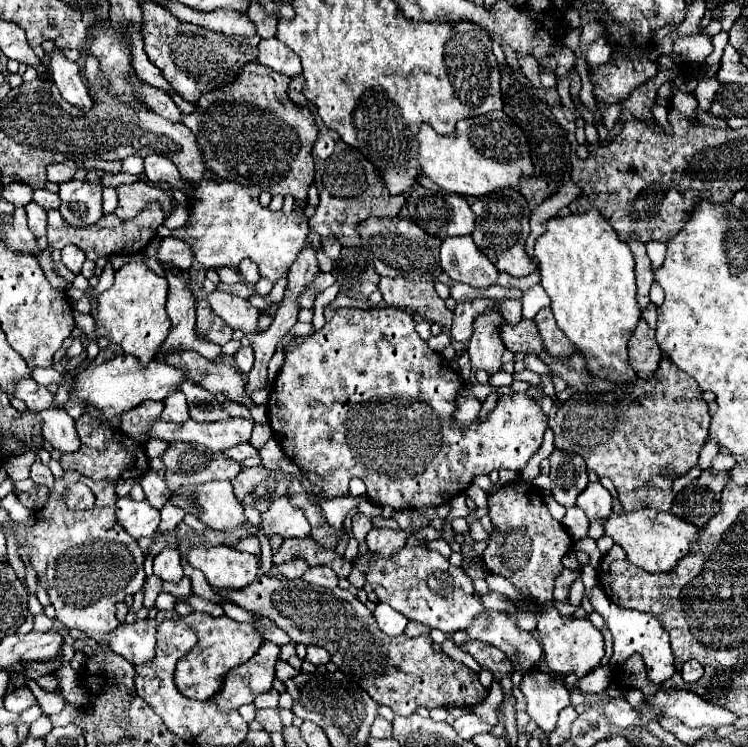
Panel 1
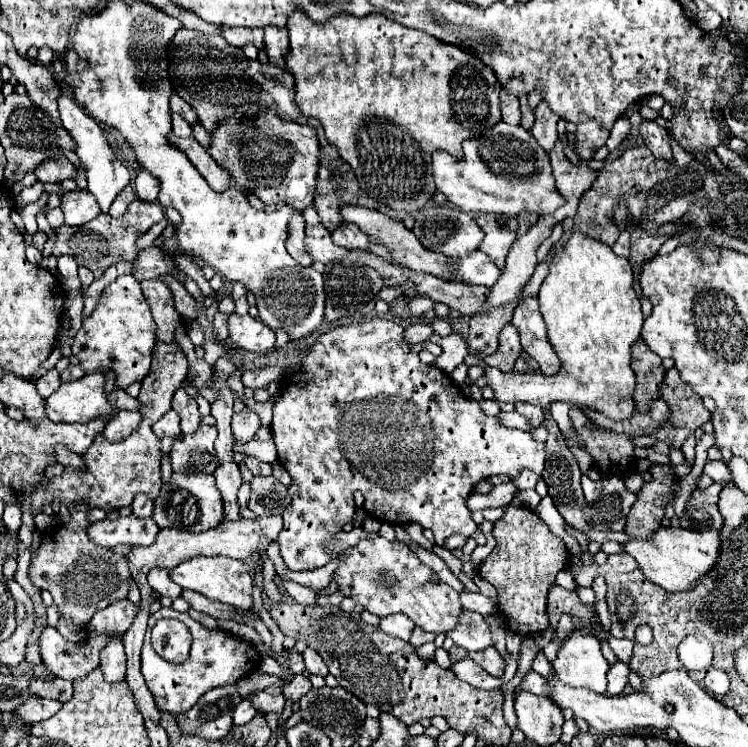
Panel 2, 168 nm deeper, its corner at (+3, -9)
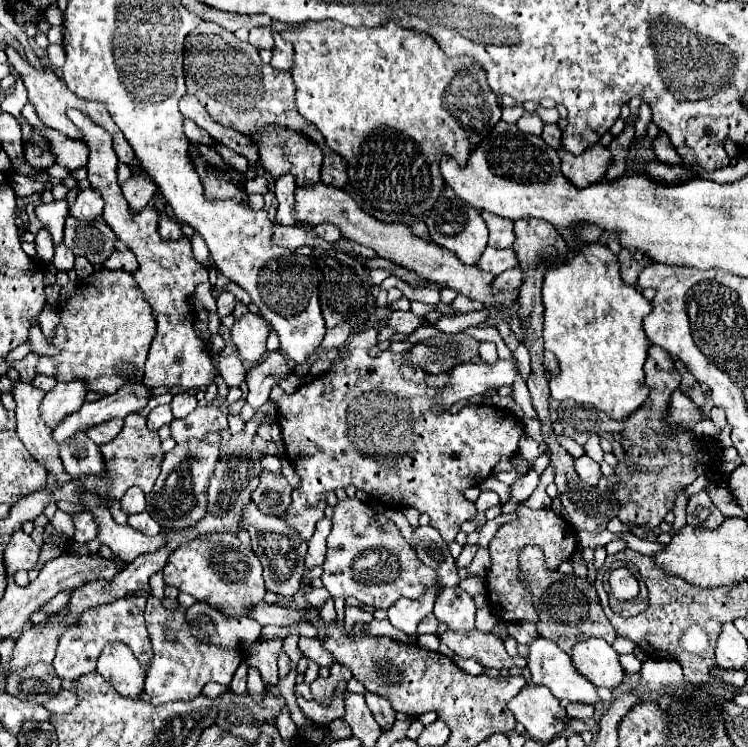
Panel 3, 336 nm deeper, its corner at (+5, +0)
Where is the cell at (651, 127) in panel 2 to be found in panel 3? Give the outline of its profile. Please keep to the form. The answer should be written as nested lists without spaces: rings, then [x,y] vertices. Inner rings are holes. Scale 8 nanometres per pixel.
[[[660,134],[656,140],[652,140],[652,150],[654,150],[656,158],[664,164],[682,164],[682,158],[676,154],[674,146],[670,144],[670,140],[664,134]]]

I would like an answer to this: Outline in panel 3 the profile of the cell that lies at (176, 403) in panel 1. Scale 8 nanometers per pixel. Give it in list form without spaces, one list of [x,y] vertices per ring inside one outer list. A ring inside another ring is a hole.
[[[166,404],[166,406],[156,406],[156,408],[150,412],[150,416],[148,416],[148,428],[150,428],[150,430],[158,430],[160,426],[170,424],[172,420],[174,420],[174,416],[172,416],[172,410],[170,410],[168,404]]]

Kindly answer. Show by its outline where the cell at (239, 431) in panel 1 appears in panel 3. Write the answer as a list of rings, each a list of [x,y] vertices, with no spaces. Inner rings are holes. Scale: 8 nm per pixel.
[[[280,352],[266,354],[266,358],[260,364],[256,364],[246,376],[246,384],[248,384],[246,402],[252,408],[260,408],[268,400],[272,386],[278,386],[280,380],[288,378],[290,374],[294,374],[294,370],[288,366],[286,358]]]

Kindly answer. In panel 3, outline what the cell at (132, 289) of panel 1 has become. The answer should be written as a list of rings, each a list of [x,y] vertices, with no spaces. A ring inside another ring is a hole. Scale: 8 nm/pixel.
[[[100,268],[88,278],[68,282],[60,288],[58,314],[60,324],[54,328],[50,340],[50,344],[60,350],[52,356],[56,380],[82,380],[88,390],[102,396],[114,394],[128,382],[142,382],[156,322],[132,274]]]

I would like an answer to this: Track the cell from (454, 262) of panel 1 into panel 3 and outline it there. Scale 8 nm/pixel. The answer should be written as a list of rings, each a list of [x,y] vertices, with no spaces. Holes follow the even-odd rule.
[[[486,248],[482,258],[478,260],[478,268],[486,270],[486,272],[492,272],[494,276],[502,274],[510,268],[518,266],[518,256],[512,248],[506,248],[506,250],[496,250],[496,248]]]

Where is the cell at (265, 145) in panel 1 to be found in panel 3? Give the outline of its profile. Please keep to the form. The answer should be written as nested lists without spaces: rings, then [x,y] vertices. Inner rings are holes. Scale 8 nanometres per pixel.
[[[266,128],[264,132],[258,132],[254,138],[256,138],[258,150],[260,150],[260,166],[270,176],[278,178],[286,172],[292,172],[298,186],[308,186],[308,184],[320,182],[322,150],[312,140],[308,140],[306,136],[302,136],[294,130],[286,130],[286,128]]]

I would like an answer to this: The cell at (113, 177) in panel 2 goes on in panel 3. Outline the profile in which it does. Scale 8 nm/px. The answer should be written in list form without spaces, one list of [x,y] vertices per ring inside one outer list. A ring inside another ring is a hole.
[[[68,110],[68,118],[82,130],[84,142],[90,148],[88,158],[88,182],[92,188],[96,188],[106,206],[102,218],[108,222],[108,226],[114,230],[116,238],[126,244],[128,250],[132,250],[140,262],[138,270],[132,274],[138,288],[144,292],[146,302],[152,308],[152,314],[156,318],[156,336],[150,346],[150,354],[146,360],[146,372],[144,372],[144,384],[150,388],[160,386],[184,386],[188,390],[202,388],[214,382],[218,376],[212,358],[208,354],[208,348],[204,340],[200,340],[194,332],[194,314],[190,308],[190,300],[194,294],[194,288],[200,282],[208,282],[208,270],[196,262],[190,246],[190,238],[182,236],[176,242],[166,242],[158,236],[158,212],[153,206],[147,205],[141,213],[133,216],[128,210],[128,202],[122,196],[120,184],[116,180],[118,170],[118,158],[112,150],[112,138],[110,134],[96,126],[88,116],[84,116],[80,110]]]

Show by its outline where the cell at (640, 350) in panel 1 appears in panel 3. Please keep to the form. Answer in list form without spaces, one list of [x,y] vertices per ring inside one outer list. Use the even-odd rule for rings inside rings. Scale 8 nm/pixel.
[[[650,346],[644,372],[646,384],[652,392],[648,400],[642,404],[642,408],[636,410],[628,420],[624,420],[622,446],[628,456],[628,464],[620,462],[618,466],[614,466],[618,484],[612,492],[620,504],[618,518],[624,524],[656,528],[664,520],[664,516],[674,508],[676,494],[684,490],[688,484],[692,484],[698,476],[706,476],[712,482],[722,480],[722,484],[728,484],[728,474],[724,472],[724,462],[720,462],[723,449],[717,444],[718,441],[712,438],[694,438],[690,430],[662,422],[668,414],[670,396],[680,386],[680,374],[674,366],[672,356],[658,346]],[[672,428],[676,428],[676,434],[684,432],[684,436],[666,436]]]

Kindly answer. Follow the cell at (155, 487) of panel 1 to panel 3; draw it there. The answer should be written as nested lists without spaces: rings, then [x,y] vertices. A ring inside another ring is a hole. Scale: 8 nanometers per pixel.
[[[138,486],[128,488],[128,492],[124,494],[124,498],[120,500],[122,510],[130,516],[130,514],[138,514],[146,510],[146,500],[144,500],[144,492]]]

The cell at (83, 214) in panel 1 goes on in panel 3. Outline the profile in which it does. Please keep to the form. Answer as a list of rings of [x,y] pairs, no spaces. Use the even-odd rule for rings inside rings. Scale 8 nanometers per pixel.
[[[86,188],[86,190],[78,192],[74,206],[70,206],[70,216],[92,222],[102,214],[102,208],[104,208],[104,200],[102,200],[100,192],[96,192],[94,188]]]

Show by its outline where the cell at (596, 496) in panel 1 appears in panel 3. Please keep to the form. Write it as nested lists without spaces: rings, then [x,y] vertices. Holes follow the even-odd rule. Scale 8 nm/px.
[[[586,454],[574,460],[574,468],[576,468],[578,476],[580,476],[586,484],[592,484],[592,486],[596,486],[598,480],[600,480],[600,476],[602,476],[600,466],[598,466],[592,458],[588,458]]]

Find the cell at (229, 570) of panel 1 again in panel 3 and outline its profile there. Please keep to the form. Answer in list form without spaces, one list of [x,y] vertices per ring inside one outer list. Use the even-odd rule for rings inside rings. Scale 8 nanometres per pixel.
[[[212,532],[210,538],[198,536],[176,548],[164,566],[164,580],[168,586],[176,586],[180,592],[192,594],[198,602],[206,602],[228,616],[246,616],[266,594],[262,564],[252,546],[242,544],[236,534],[226,532]]]

